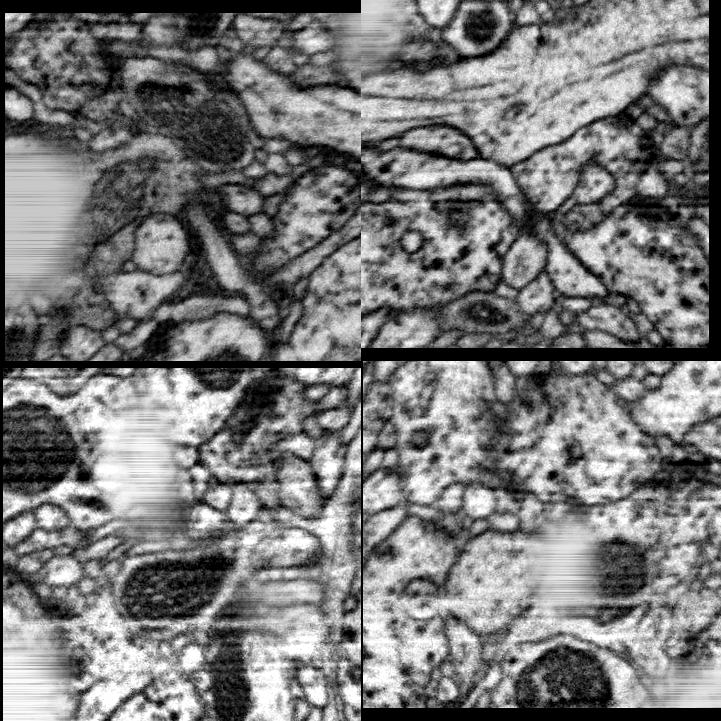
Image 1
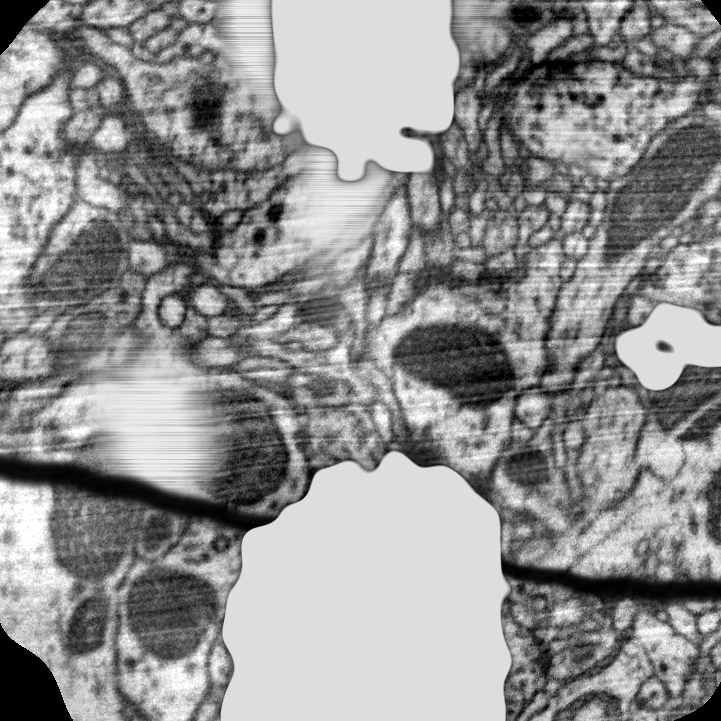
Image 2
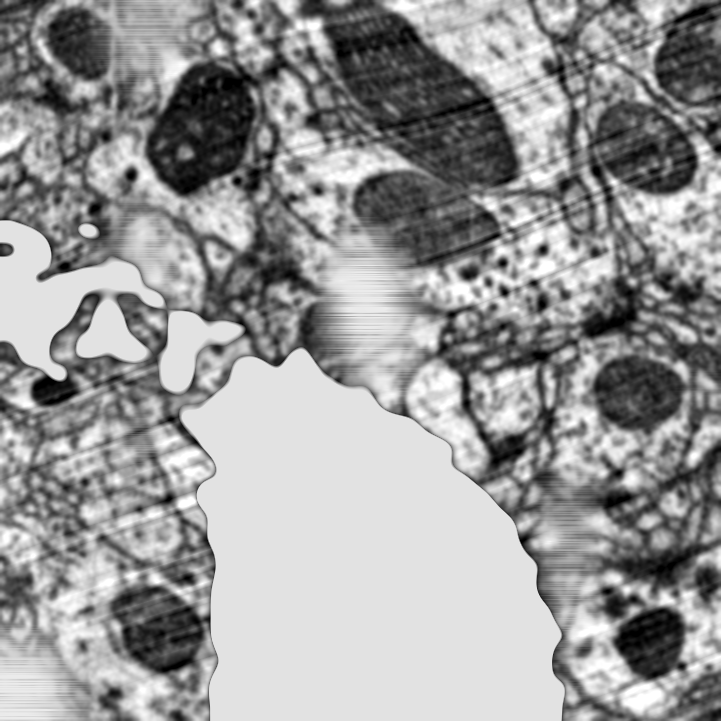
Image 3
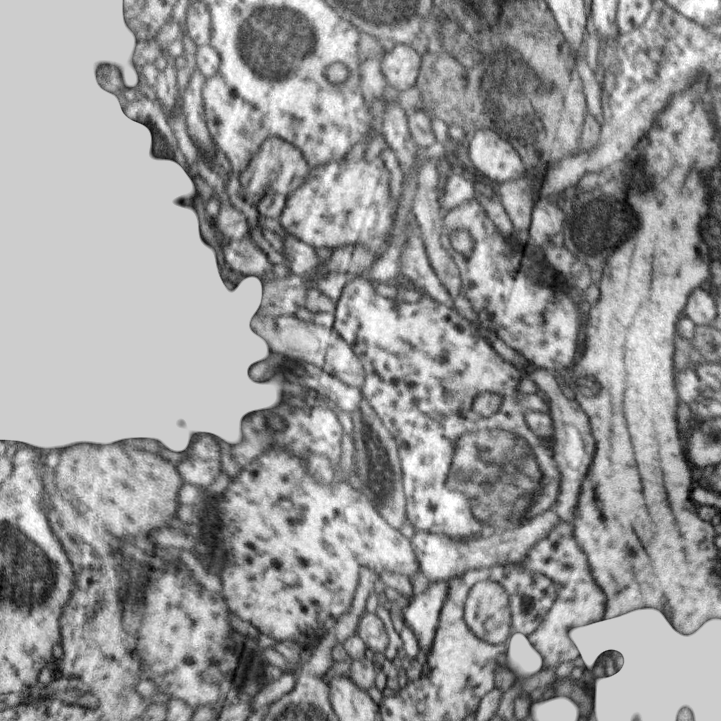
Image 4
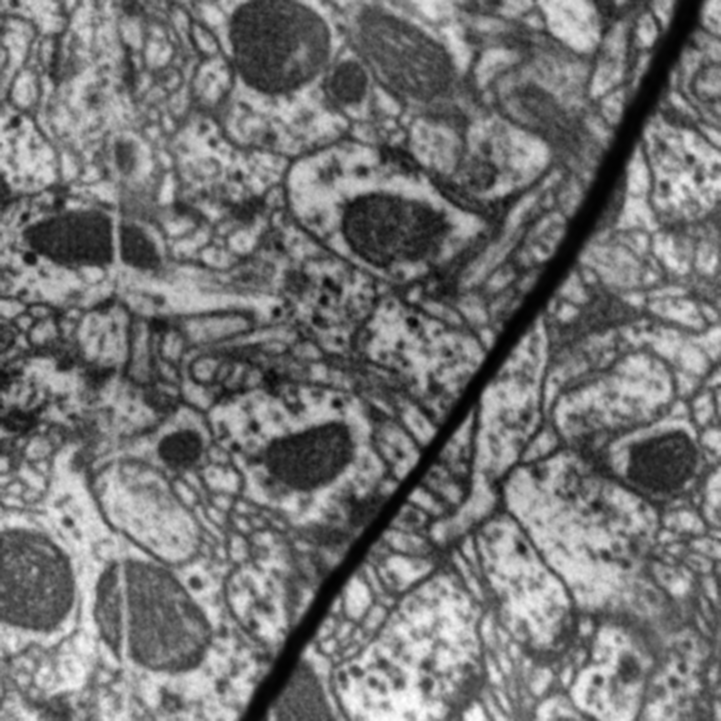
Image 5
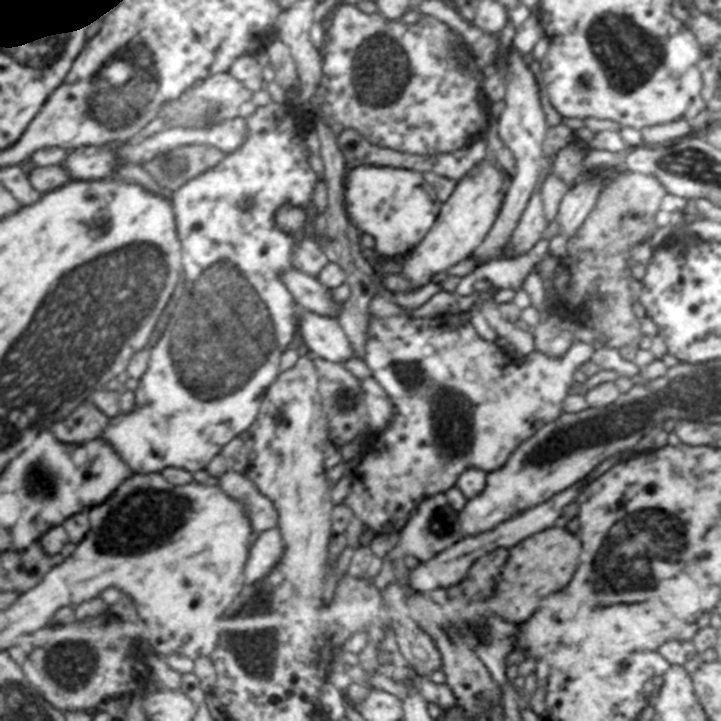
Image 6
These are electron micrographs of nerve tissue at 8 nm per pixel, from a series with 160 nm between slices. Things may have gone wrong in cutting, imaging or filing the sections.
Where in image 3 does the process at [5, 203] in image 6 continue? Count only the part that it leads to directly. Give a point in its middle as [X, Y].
[559, 8]

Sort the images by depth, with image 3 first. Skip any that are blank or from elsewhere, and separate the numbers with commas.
3, 6, 2, 5, 1, 4

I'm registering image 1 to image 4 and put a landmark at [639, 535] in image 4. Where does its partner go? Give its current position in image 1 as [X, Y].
[541, 77]

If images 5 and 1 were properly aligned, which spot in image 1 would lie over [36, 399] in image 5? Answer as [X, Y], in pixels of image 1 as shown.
[391, 679]

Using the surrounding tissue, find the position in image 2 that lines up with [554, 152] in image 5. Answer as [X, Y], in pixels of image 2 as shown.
[70, 390]

